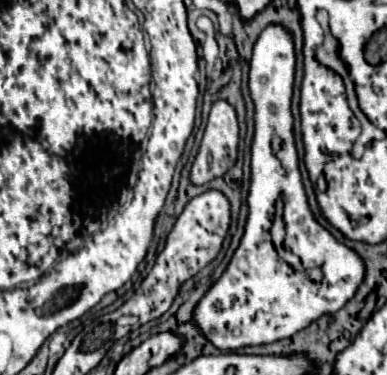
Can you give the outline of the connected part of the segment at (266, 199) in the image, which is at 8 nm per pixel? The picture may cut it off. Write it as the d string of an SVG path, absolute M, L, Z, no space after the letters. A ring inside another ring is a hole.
M268 26L256 46L254 56L250 60L250 78L248 88L254 102L254 138L252 138L252 162L250 162L250 190L248 190L248 220L244 228L244 236L240 246L236 248L228 268L224 274L210 286L210 290L200 298L198 306L194 308L194 322L202 336L212 342L218 350L238 350L244 346L268 344L282 340L286 336L296 334L309 326L316 318L324 314L332 315L342 308L354 296L354 282L362 282L364 264L360 256L350 250L348 246L340 244L328 230L324 230L312 216L308 208L308 198L302 186L302 176L298 170L298 154L294 146L292 134L292 114L290 114L290 98L292 98L292 84L294 84L294 54L292 54L292 36L282 26ZM280 136L282 150L278 156L272 154L272 138ZM282 196L284 200L284 228L286 228L286 248L290 248L296 256L300 256L304 268L322 268L324 278L314 288L312 282L304 278L304 274L294 272L286 262L278 258L274 252L274 245L269 233L274 204Z

